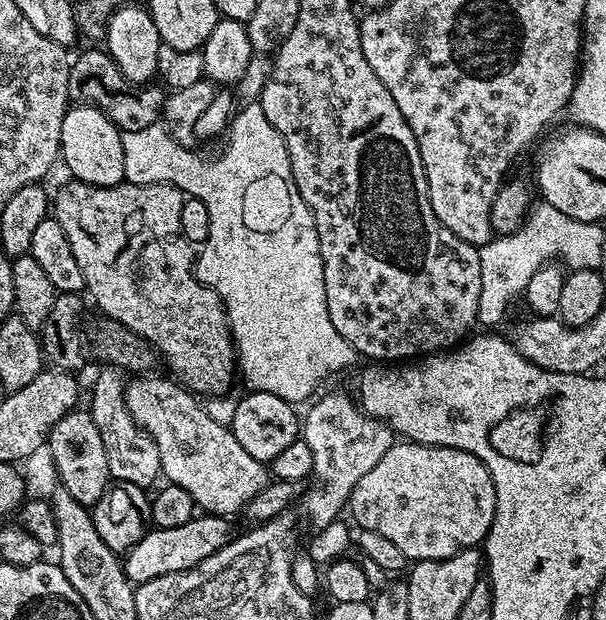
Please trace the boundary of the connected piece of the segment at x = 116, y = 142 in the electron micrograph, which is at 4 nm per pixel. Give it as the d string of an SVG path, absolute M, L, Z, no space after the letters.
M77 104L62 119L60 157L68 164L73 178L88 185L119 185L124 181L121 130L102 110L93 105Z

